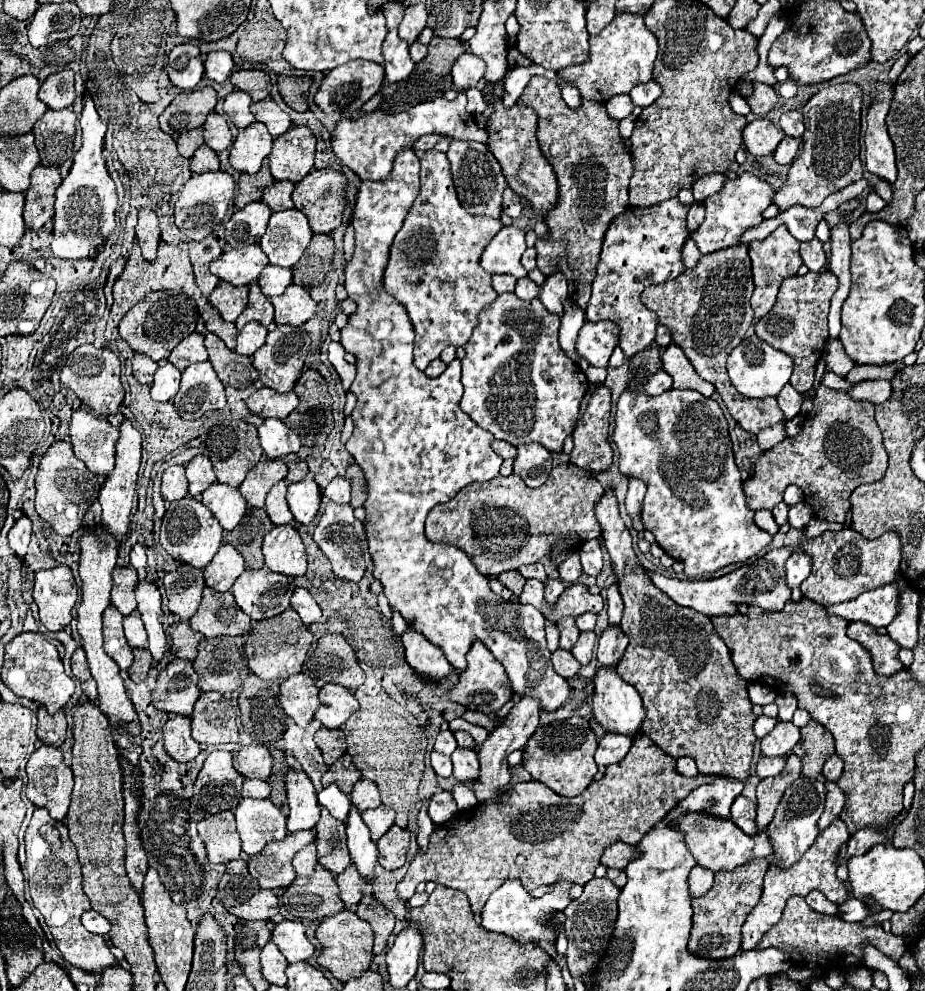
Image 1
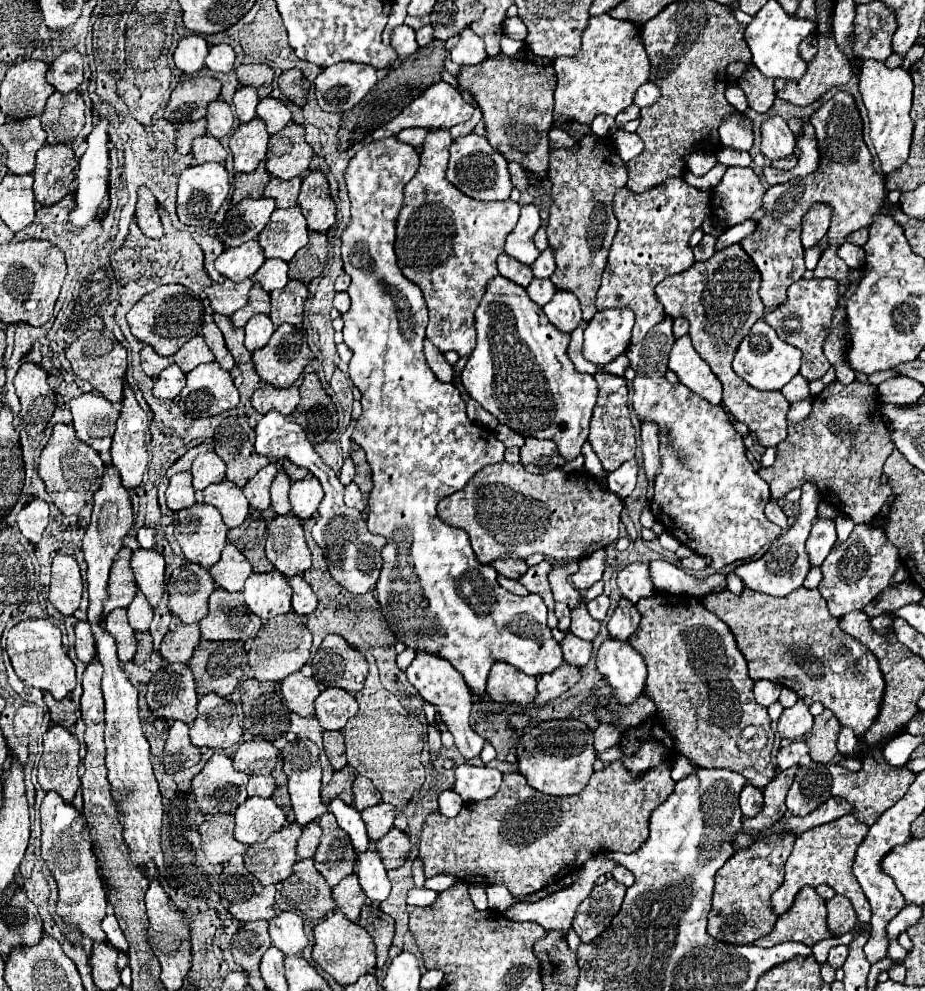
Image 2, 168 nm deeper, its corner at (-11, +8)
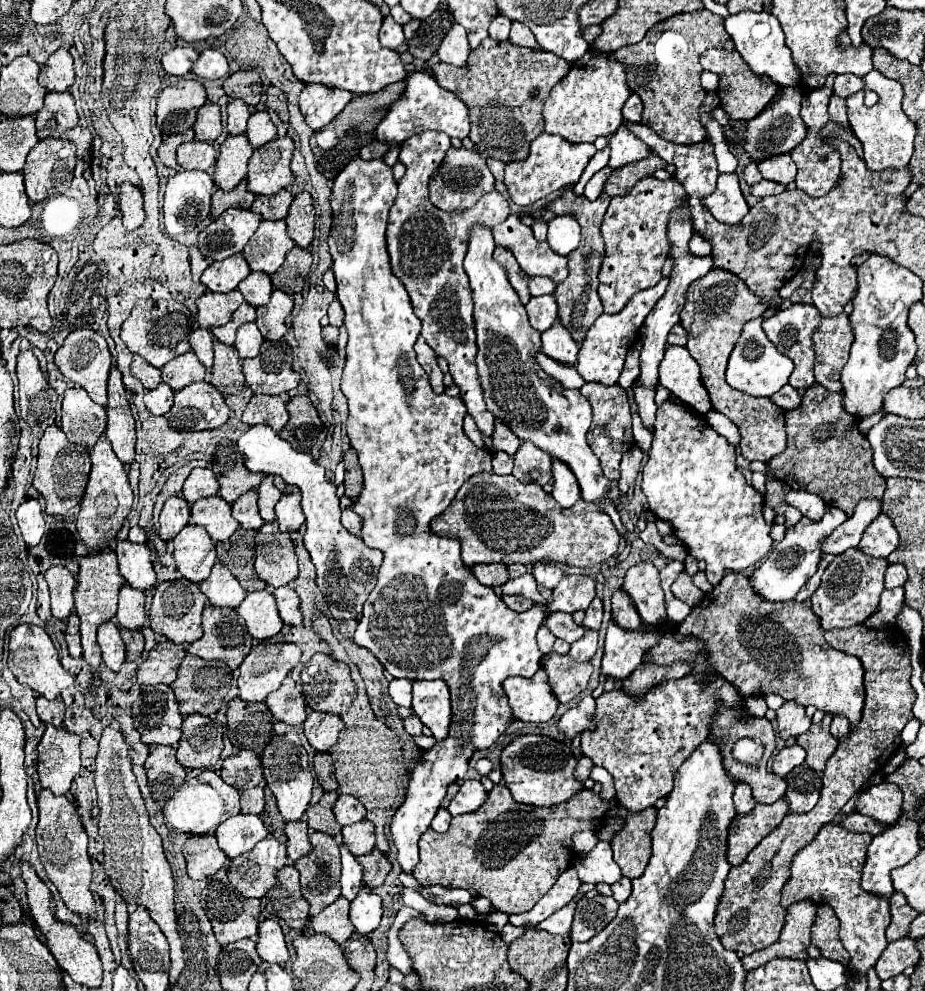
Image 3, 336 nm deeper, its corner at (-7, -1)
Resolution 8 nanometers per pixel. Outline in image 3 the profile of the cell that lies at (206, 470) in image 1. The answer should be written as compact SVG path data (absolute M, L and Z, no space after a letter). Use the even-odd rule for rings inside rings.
M200 467L194 469L182 487L182 497L188 503L194 503L202 497L210 497L216 493L218 493L218 479L214 477L212 469L200 469Z

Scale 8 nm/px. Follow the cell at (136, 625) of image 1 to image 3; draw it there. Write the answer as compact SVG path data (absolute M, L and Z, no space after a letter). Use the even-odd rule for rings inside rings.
M124 585L120 589L118 599L118 613L116 619L126 629L142 629L146 621L146 609L144 609L144 593L132 589L130 585Z

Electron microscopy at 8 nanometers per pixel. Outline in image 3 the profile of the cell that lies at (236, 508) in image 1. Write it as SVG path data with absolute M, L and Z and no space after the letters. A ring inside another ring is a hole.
M218 495L204 497L192 503L190 523L206 527L214 541L226 541L240 527L230 513L230 503Z

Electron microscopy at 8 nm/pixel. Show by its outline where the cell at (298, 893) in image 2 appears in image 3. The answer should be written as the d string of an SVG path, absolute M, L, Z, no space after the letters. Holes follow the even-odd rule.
M286 865L278 871L278 883L266 893L266 911L282 921L286 921L288 927L302 931L308 923L310 923L310 915L308 915L310 903L302 897L302 887L300 887L300 873L298 869L294 869L294 865Z

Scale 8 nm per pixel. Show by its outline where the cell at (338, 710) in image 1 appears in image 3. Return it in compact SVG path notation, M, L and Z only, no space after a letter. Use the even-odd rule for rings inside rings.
M310 711L304 721L304 735L316 751L328 751L338 741L338 733L342 729L344 721L336 713Z

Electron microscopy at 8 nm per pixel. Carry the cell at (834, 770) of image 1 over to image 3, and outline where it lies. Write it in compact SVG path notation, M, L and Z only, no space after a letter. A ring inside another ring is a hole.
M836 715L834 721L832 721L832 727L830 727L830 733L840 741L840 739L846 739L848 733L850 733L850 723L846 717L840 717Z

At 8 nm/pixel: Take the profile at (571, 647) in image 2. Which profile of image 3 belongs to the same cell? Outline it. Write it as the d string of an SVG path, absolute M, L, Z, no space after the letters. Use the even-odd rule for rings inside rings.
M586 631L586 635L580 641L572 643L568 655L574 661L590 661L596 653L596 643L598 643L598 631Z

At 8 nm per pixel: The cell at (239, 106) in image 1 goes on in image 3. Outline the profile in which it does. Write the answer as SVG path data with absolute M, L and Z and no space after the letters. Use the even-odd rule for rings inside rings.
M234 99L234 101L230 101L230 105L228 105L226 111L228 111L228 125L226 125L228 131L232 135L244 133L246 131L246 121L250 117L250 107L244 101Z

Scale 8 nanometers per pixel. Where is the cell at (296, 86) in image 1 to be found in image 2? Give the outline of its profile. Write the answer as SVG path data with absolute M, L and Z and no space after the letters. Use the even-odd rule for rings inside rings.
M292 68L288 72L282 72L282 76L278 78L278 88L286 100L302 108L306 104L306 92L310 88L310 82L304 78L304 74L298 68Z

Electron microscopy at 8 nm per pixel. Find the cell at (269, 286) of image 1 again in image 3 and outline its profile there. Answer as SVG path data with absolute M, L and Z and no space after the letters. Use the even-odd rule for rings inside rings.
M254 271L250 273L240 285L238 285L240 293L244 295L244 299L254 305L254 307L260 307L260 305L266 305L266 301L270 301L270 295L274 291L272 287L272 281L270 281L270 275L268 273L262 273L262 271Z

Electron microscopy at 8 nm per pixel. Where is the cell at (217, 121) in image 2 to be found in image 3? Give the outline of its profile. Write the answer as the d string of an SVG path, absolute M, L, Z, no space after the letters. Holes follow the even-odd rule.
M206 101L198 109L198 119L194 123L194 133L198 141L214 143L222 135L222 121L220 121L220 107L216 103Z

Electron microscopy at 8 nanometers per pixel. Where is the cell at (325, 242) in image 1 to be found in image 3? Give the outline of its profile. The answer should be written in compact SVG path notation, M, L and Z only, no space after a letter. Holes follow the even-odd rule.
M294 247L288 255L286 261L282 265L282 269L278 269L272 275L272 285L288 295L300 293L304 287L304 281L308 277L308 271L312 267L312 253L308 249L302 247Z

